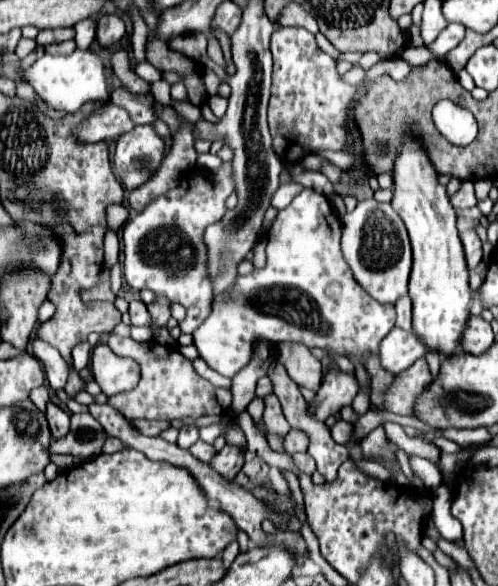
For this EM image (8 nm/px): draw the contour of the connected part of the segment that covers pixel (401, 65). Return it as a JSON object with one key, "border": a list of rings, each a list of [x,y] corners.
{"border":[[[396,59],[396,61],[386,61],[386,63],[376,63],[368,71],[368,77],[378,77],[382,73],[388,73],[396,81],[402,81],[404,77],[408,77],[410,71],[412,71],[412,65],[408,65],[404,59]]]}

